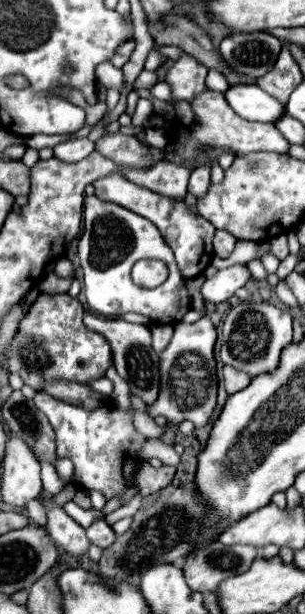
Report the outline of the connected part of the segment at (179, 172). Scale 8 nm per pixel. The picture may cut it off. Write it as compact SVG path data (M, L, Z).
M160 160L152 168L146 168L146 170L130 168L124 174L128 180L132 180L140 186L158 190L158 194L166 194L170 198L184 198L190 172L192 172L192 168L188 168L184 164Z

